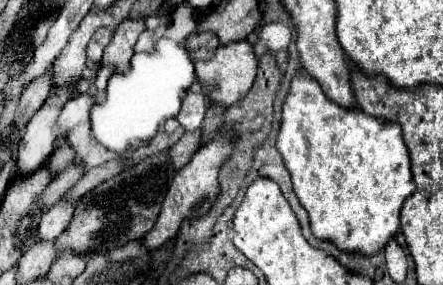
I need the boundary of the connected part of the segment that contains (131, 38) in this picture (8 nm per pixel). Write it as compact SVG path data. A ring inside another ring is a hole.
M123 20L115 30L113 42L105 48L99 66L113 66L119 72L127 72L129 60L133 56L133 46L143 30L145 30L145 20Z

